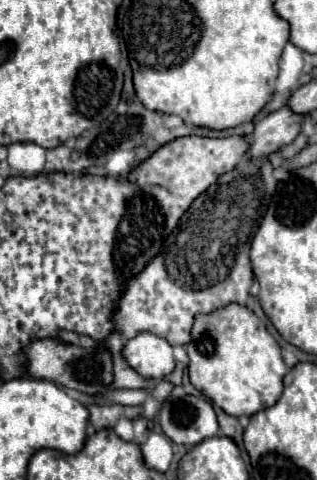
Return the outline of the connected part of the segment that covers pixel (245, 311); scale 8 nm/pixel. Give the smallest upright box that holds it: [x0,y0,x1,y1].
[187,302,287,416]

